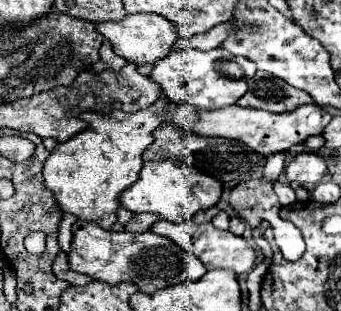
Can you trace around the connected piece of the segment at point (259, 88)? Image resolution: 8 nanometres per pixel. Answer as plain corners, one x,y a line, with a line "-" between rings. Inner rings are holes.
261,71
249,81
247,93
237,101
241,107
265,109
271,113
285,113
305,103
311,103
309,93
301,93
301,89
293,89
279,77
269,77

